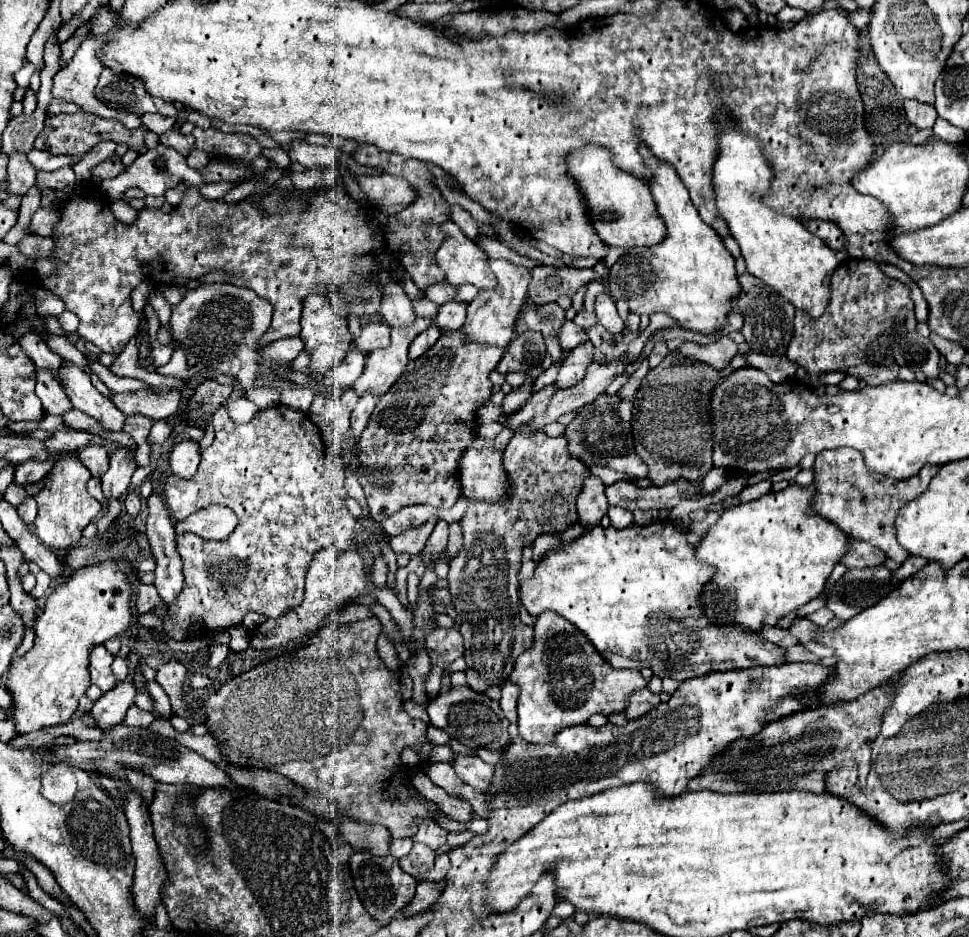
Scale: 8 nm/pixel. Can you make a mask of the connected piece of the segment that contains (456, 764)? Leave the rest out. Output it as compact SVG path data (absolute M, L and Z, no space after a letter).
M456 756L456 760L452 762L452 768L456 770L458 778L464 780L466 784L470 784L472 788L480 790L480 792L488 792L490 790L490 782L492 782L492 770L494 766L484 764L478 756Z

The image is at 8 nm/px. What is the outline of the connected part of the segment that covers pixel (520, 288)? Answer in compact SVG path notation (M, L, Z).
M490 260L490 268L498 278L498 288L480 290L480 296L468 304L468 316L460 330L464 334L464 342L480 342L480 344L506 348L514 338L514 322L526 298L530 272L526 268L514 266L508 260Z

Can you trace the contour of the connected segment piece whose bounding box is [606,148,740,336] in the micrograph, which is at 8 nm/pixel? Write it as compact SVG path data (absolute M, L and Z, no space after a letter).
M642 148L640 154L654 170L650 190L658 214L668 228L668 236L658 246L628 250L610 268L610 276L606 278L608 292L614 300L626 300L630 310L638 316L664 312L674 318L680 328L710 336L728 324L726 318L732 310L732 300L740 296L734 258L716 230L700 218L676 170L658 162L646 148Z

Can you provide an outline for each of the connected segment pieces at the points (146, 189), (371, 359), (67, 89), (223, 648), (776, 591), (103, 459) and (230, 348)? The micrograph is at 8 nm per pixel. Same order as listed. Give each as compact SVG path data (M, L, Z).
M156 146L156 148L148 150L146 154L138 156L136 162L132 166L128 166L120 176L116 176L112 180L104 180L100 184L100 190L102 190L102 194L108 196L108 200L114 202L114 200L122 200L124 198L124 192L128 188L132 188L132 186L138 186L144 194L150 194L150 196L164 196L164 192L168 188L174 188L180 182L186 184L186 186L198 186L198 188L204 186L202 176L186 164L186 158L182 154L178 154L174 148Z
M416 318L416 322L408 328L392 328L392 344L388 350L374 350L366 358L366 368L356 384L352 384L354 392L362 396L364 392L382 396L392 384L400 378L404 368L408 366L408 346L410 342L430 326L428 318Z
M88 38L88 40L84 40L84 42L78 46L78 50L76 50L72 62L70 62L66 68L62 68L60 72L56 72L54 82L52 82L52 96L54 96L54 98L60 98L60 100L66 100L66 102L74 102L74 104L78 104L82 110L92 112L92 114L96 114L96 116L114 118L114 120L120 121L129 129L136 129L142 124L140 117L129 112L114 112L114 110L110 110L108 106L104 106L102 102L98 102L96 96L94 96L94 86L98 84L98 78L100 78L100 74L102 74L102 66L100 66L100 60L96 60L96 52L98 52L102 46L104 46L104 38Z
M210 644L210 658L208 658L208 668L216 668L222 664L222 660L228 656L228 644Z
M790 484L786 490L768 492L758 500L724 510L722 518L710 528L702 544L696 548L698 560L718 568L716 578L704 588L704 612L708 620L760 632L764 626L776 626L780 618L824 592L832 568L848 552L848 534L844 534L844 530L834 522L812 514L812 510L808 510L808 502L812 502L812 488Z
M96 444L84 446L78 450L78 458L96 478L102 478L104 472L108 470L108 450L104 446L96 446Z
M204 284L194 290L186 290L184 300L172 308L172 318L170 318L172 336L178 346L182 346L184 350L192 348L200 360L220 360L220 364L214 364L212 370L218 374L236 376L246 390L250 390L254 384L260 360L258 340L270 328L270 322L272 322L272 306L264 298L260 298L256 292L248 288L234 288L230 284L208 284L208 286Z

